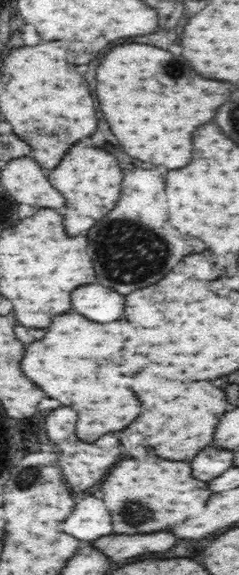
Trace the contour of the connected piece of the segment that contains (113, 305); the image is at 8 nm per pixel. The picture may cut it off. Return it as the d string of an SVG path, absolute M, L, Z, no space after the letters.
M84 285L74 289L72 307L92 321L110 323L122 319L124 297L102 285Z

